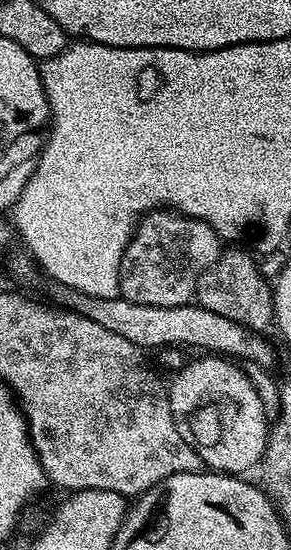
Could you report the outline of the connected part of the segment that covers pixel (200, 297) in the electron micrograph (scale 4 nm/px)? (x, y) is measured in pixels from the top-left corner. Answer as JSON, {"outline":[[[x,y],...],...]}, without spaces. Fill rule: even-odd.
{"outline":[[[226,247],[222,251],[221,257],[197,279],[195,300],[202,308],[211,310],[215,314],[223,314],[223,318],[231,318],[236,324],[242,324],[244,328],[249,328],[255,333],[265,334],[268,333],[268,328],[272,329],[275,324],[273,318],[273,289],[270,281],[267,282],[261,277],[261,268],[253,261],[255,259],[254,253],[249,250],[244,252],[241,248],[244,247]]]}

